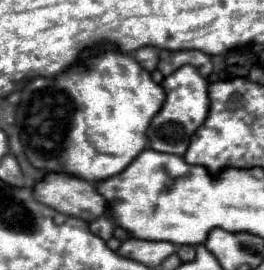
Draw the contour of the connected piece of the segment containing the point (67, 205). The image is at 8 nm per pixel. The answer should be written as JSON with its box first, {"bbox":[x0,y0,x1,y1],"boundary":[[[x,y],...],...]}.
{"bbox":[34,172,106,222],"boundary":[[[48,172],[34,184],[34,194],[38,202],[86,222],[106,212],[106,200],[96,192],[96,186],[70,174]]]}

